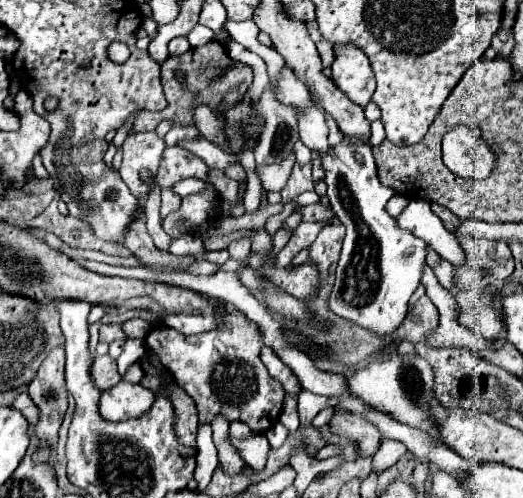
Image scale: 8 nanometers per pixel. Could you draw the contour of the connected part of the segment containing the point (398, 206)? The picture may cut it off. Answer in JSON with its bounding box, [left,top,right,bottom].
[387,195,409,218]

